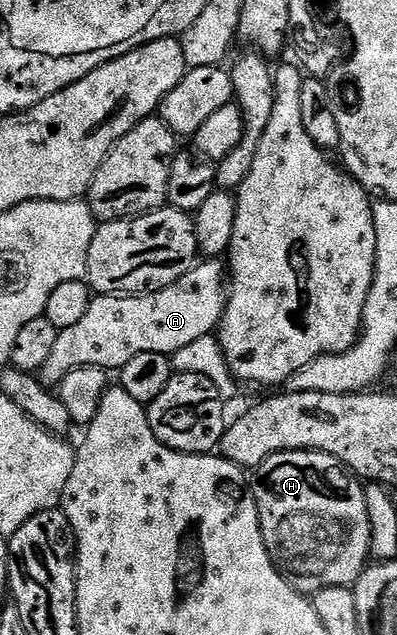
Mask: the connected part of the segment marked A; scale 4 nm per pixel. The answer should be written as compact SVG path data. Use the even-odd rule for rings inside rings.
M218 260L199 261L187 274L180 276L180 280L151 294L95 297L80 324L58 331L56 345L40 371L41 381L54 388L76 368L95 366L107 372L118 372L128 360L144 352L172 356L180 348L188 348L192 340L200 340L217 331L226 310L227 297L228 270Z

